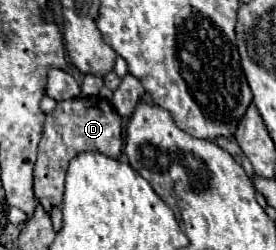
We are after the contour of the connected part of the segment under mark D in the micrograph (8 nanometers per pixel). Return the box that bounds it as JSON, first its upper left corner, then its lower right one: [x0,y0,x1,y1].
[35,98,123,214]

